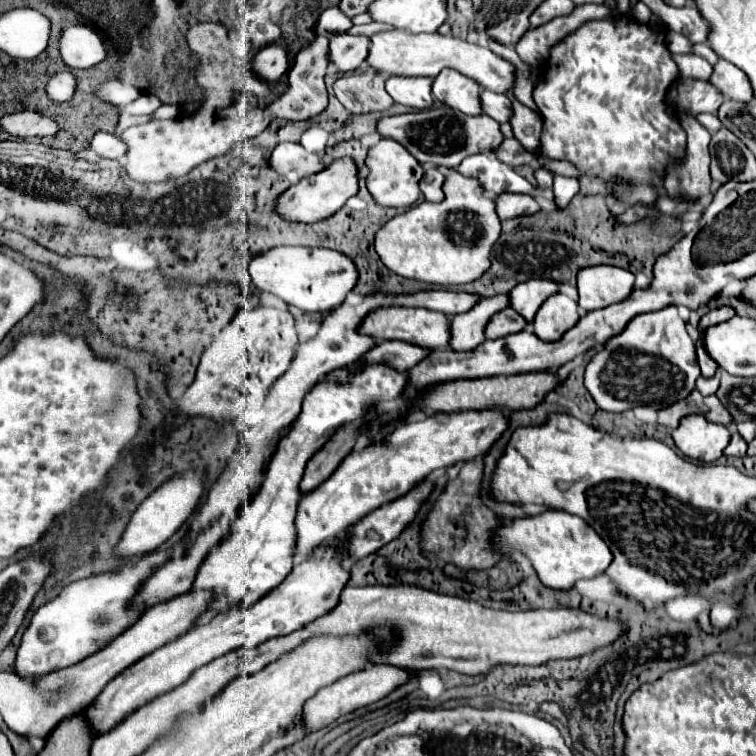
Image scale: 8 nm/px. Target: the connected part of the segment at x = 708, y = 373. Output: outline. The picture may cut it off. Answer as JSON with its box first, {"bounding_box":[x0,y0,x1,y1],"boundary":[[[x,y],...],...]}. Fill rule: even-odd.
{"bounding_box":[697,341,717,377],"boundary":[[[697,341],[697,361],[699,361],[703,377],[713,377],[715,375],[717,365],[711,361],[711,357],[707,357],[707,353],[703,353],[703,345],[699,345],[699,341]]]}

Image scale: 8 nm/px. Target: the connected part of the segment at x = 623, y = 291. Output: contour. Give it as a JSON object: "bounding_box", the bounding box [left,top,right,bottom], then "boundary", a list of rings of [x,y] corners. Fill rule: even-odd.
{"bounding_box":[577,265,635,311],"boundary":[[[593,265],[577,274],[578,305],[585,311],[621,303],[633,291],[635,275],[613,265]]]}

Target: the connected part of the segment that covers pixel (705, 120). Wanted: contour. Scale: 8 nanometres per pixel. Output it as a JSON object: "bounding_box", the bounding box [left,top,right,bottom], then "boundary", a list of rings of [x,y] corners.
{"bounding_box":[696,113,721,133],"boundary":[[[701,113],[696,118],[710,133],[716,132],[721,127],[721,122],[716,114]]]}

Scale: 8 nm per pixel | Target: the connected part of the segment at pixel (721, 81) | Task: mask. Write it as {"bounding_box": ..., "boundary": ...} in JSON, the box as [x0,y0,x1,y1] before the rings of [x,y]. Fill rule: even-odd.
{"bounding_box":[711,59,753,103],"boundary":[[[719,59],[717,65],[713,67],[713,75],[711,75],[711,83],[729,99],[733,101],[741,101],[741,103],[749,103],[753,101],[753,89],[751,83],[747,79],[747,75],[737,69],[735,65],[731,65],[725,59]]]}

